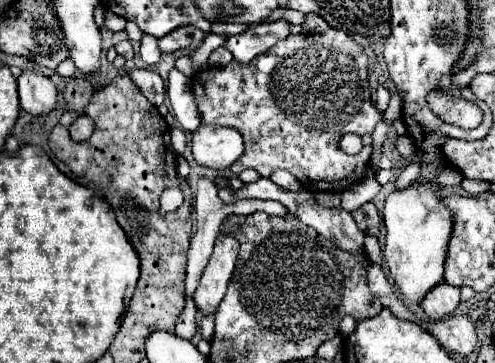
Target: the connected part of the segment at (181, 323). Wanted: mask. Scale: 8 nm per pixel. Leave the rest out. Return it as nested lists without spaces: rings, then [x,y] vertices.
[[[186,298],[186,308],[184,308],[184,314],[182,318],[178,318],[178,324],[176,324],[176,334],[186,338],[186,340],[192,340],[194,334],[196,334],[196,322],[194,322],[194,314],[196,314],[196,304],[194,300]]]

